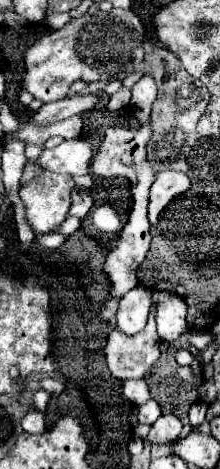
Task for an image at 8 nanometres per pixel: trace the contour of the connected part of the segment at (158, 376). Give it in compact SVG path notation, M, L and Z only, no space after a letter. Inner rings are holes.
M181 336L181 338L175 340L175 342L163 342L163 340L161 340L161 342L159 342L161 356L159 356L157 364L147 372L145 382L147 382L147 386L149 386L151 396L153 396L153 398L157 400L157 404L161 406L163 414L175 414L175 416L179 416L183 422L187 422L187 410L189 410L189 406L199 400L199 396L197 396L197 384L201 384L201 380L203 380L203 368L201 368L197 362L195 362L193 366L189 366L189 368L179 366L179 364L175 362L175 352L177 352L181 346L187 348L187 350L191 350L193 354L197 354L197 348L191 346L185 336Z

